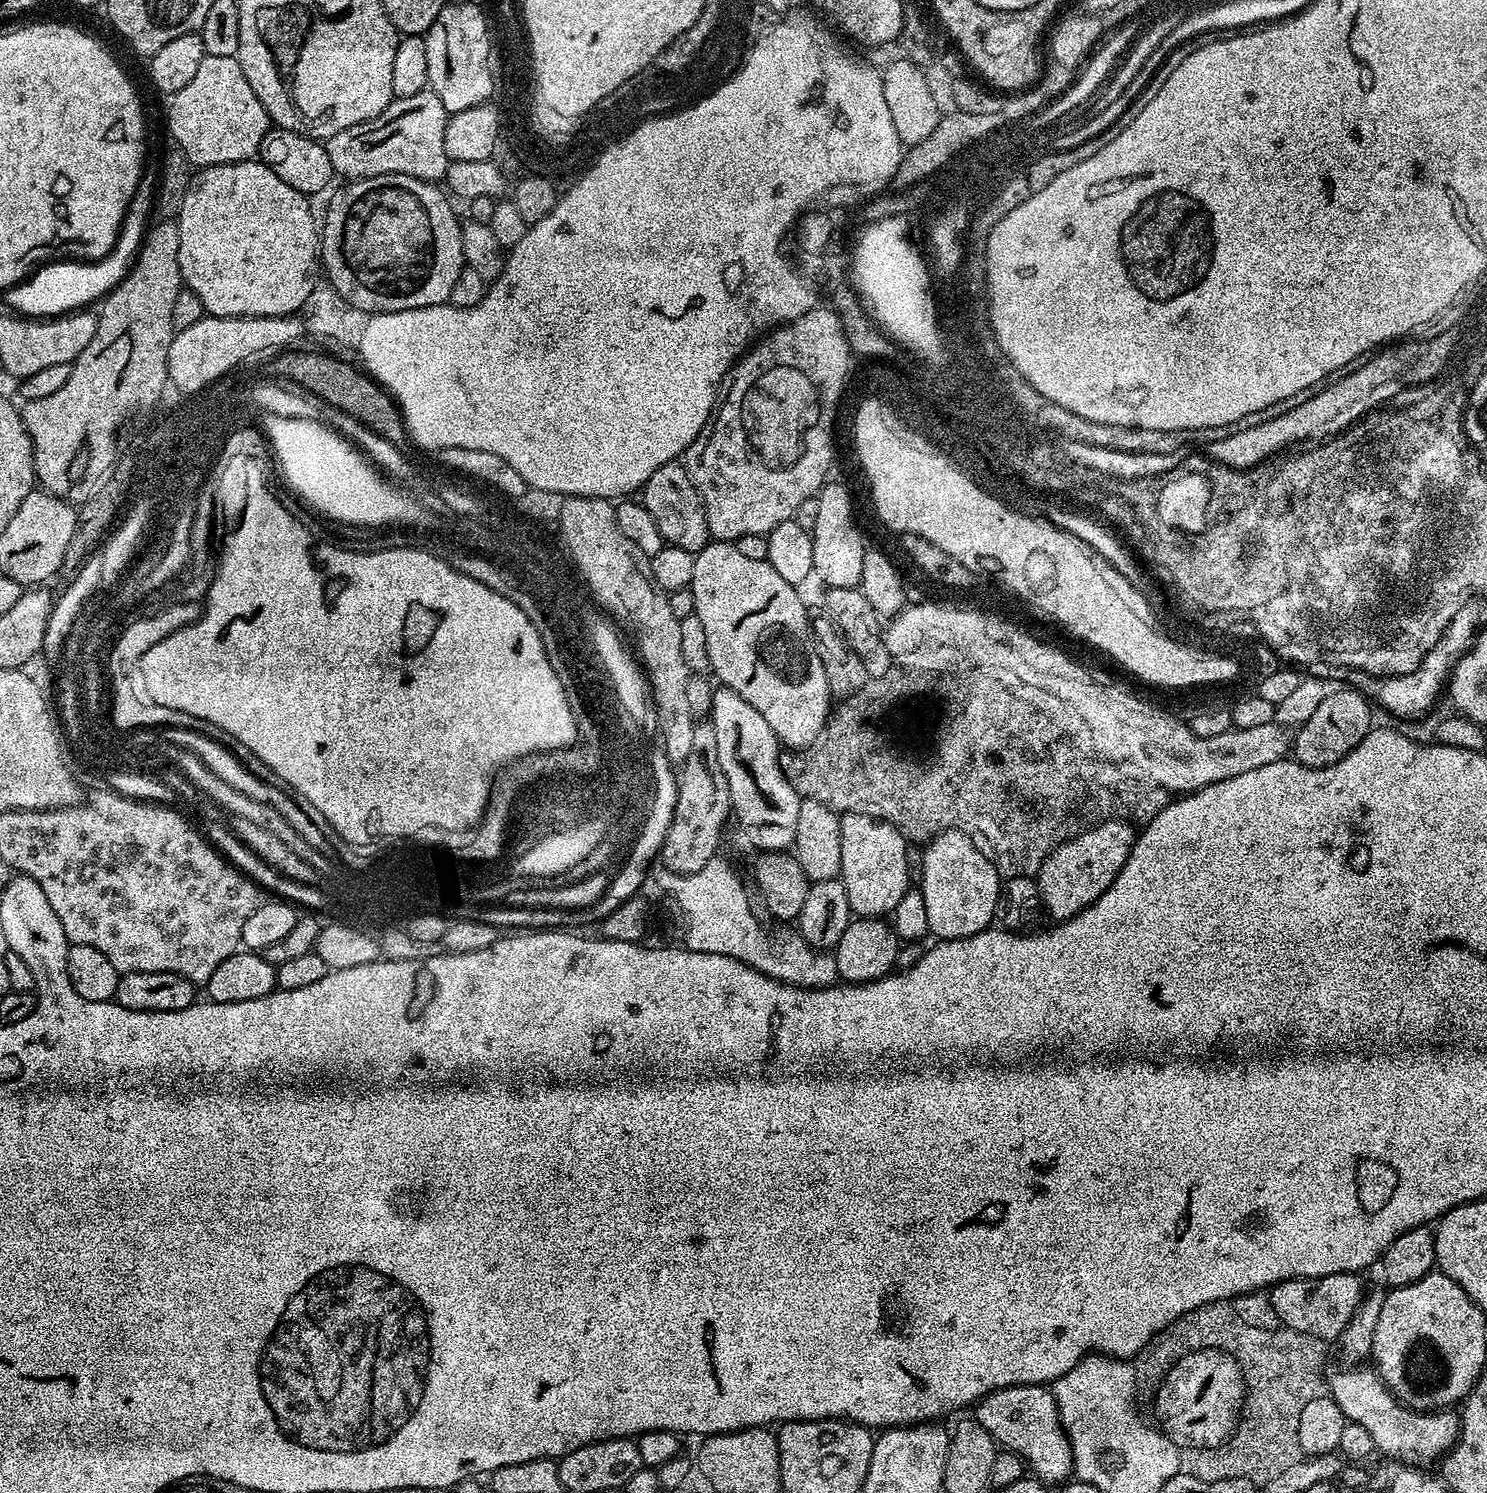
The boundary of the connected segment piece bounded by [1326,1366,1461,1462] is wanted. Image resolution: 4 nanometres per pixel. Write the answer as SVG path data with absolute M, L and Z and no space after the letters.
M1344 1366L1341 1372L1327 1377L1326 1388L1342 1410L1345 1421L1366 1426L1374 1438L1376 1452L1397 1456L1397 1461L1412 1462L1416 1452L1424 1460L1439 1461L1460 1437L1460 1418L1455 1411L1417 1412L1400 1403L1384 1384L1380 1373L1372 1366Z

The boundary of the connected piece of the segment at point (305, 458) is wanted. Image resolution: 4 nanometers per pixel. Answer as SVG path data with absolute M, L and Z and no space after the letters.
M265 415L262 431L266 437L267 447L271 455L276 455L280 463L283 483L288 484L306 498L322 514L340 520L343 524L355 524L361 528L379 530L385 526L396 526L401 523L396 517L396 508L400 504L408 504L408 500L400 500L396 496L396 486L393 486L347 439L339 432L333 431L327 424L319 420L303 420L294 417L278 417Z

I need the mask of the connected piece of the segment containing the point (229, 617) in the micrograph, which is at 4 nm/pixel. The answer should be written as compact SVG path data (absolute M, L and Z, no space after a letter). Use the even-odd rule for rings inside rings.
M254 492L254 494L256 494L256 500L260 504L256 521L248 522L248 528L246 530L240 528L240 532L234 532L234 528L230 528L229 523L222 524L222 536L225 540L220 544L220 561L216 564L216 577L213 578L212 585L208 588L208 601L203 601L199 618L193 624L187 624L182 630L162 638L142 654L140 680L146 685L148 699L153 700L158 706L166 706L170 710L185 712L194 718L206 721L207 724L213 724L230 734L234 734L234 738L238 738L238 742L243 742L249 750L254 750L254 754L258 754L258 758L262 758L262 762L266 762L266 766L270 766L270 770L274 770L274 774L278 774L278 778L282 778L282 782L286 782L293 793L296 791L295 795L297 797L306 798L311 805L319 806L320 811L326 814L326 821L332 824L334 830L344 832L343 839L366 838L367 836L372 838L374 828L396 828L396 824L400 824L400 794L410 792L410 796L416 796L416 788L464 788L464 796L456 796L456 804L464 804L466 812L470 816L476 816L482 807L489 807L489 780L492 779L492 774L499 767L508 764L512 759L521 758L522 755L531 752L552 752L556 749L567 749L577 743L576 720L571 712L570 702L567 701L566 690L563 688L562 682L559 681L558 674L552 669L551 662L548 661L547 652L544 649L538 630L530 622L530 618L526 618L526 614L522 614L522 610L518 610L518 606L514 606L514 602L502 598L502 594L482 586L482 582L475 581L474 578L460 573L458 569L451 568L446 561L440 559L434 553L426 552L424 549L418 549L415 546L365 552L333 544L314 535L305 524L298 522L293 516L280 516L280 508L272 508L272 500L264 500L264 492ZM432 772L440 772L440 780L432 780Z

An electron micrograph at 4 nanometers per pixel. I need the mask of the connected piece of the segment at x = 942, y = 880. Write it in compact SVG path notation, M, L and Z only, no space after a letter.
M965 831L940 832L926 844L924 861L920 864L920 884L918 890L926 898L926 922L928 931L937 941L961 940L983 932L996 920L999 892L1002 877L991 860L983 856L982 850L976 849L971 837Z

